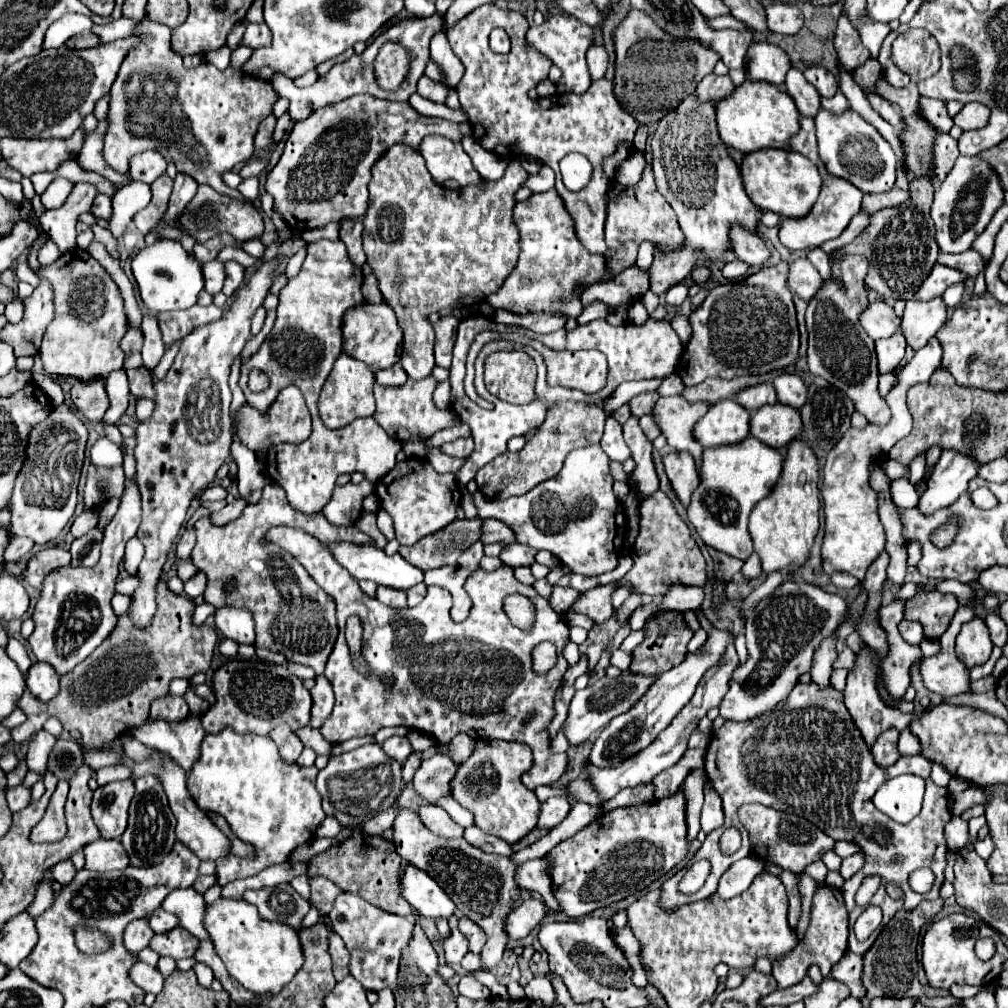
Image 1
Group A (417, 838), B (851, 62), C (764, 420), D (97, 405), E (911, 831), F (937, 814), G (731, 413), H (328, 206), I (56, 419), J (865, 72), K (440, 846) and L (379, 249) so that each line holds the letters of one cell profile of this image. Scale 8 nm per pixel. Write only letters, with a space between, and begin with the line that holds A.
A K
B
C
D
E F
G
H
I
J
L

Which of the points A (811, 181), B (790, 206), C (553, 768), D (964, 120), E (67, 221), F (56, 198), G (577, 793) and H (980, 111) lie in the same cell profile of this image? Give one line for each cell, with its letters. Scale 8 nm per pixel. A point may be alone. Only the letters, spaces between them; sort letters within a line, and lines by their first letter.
A B
C
D H
E
F
G

